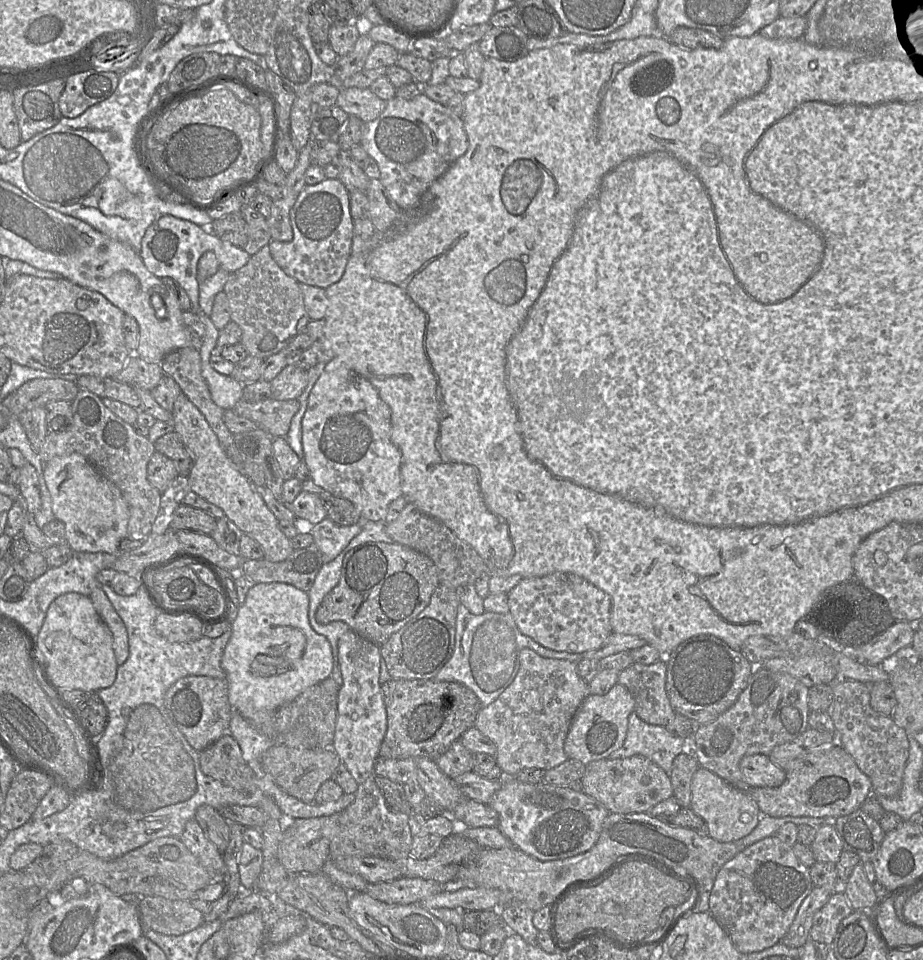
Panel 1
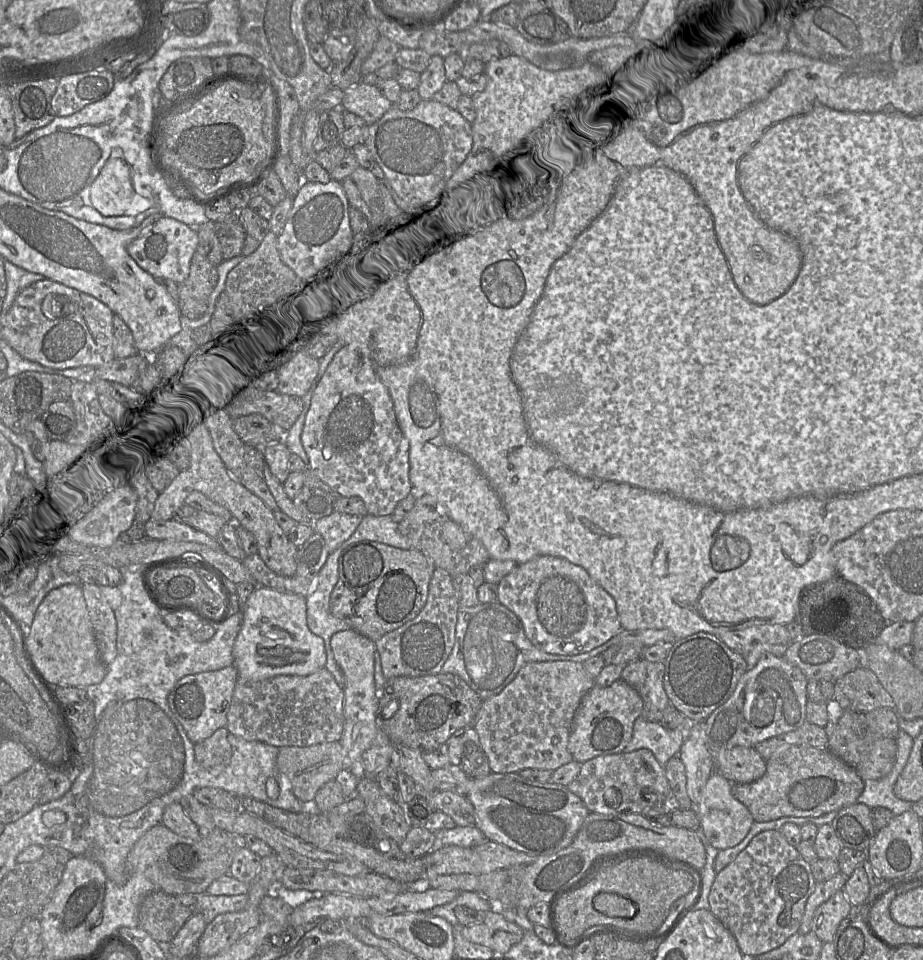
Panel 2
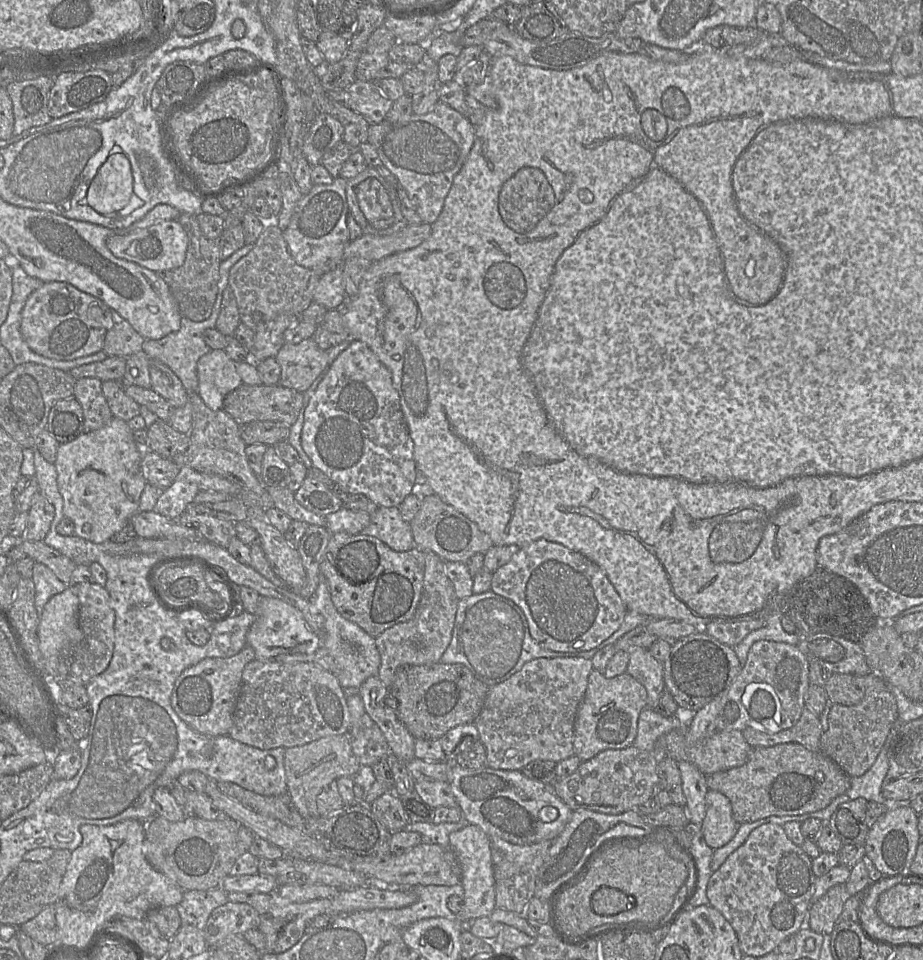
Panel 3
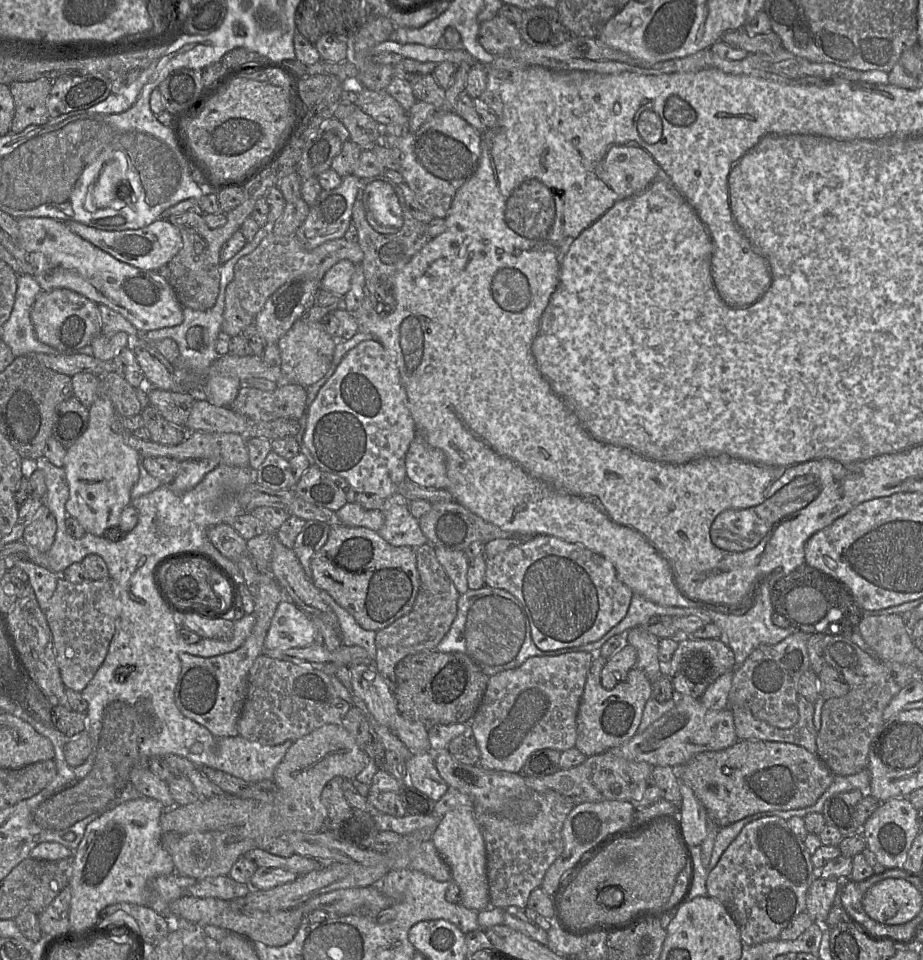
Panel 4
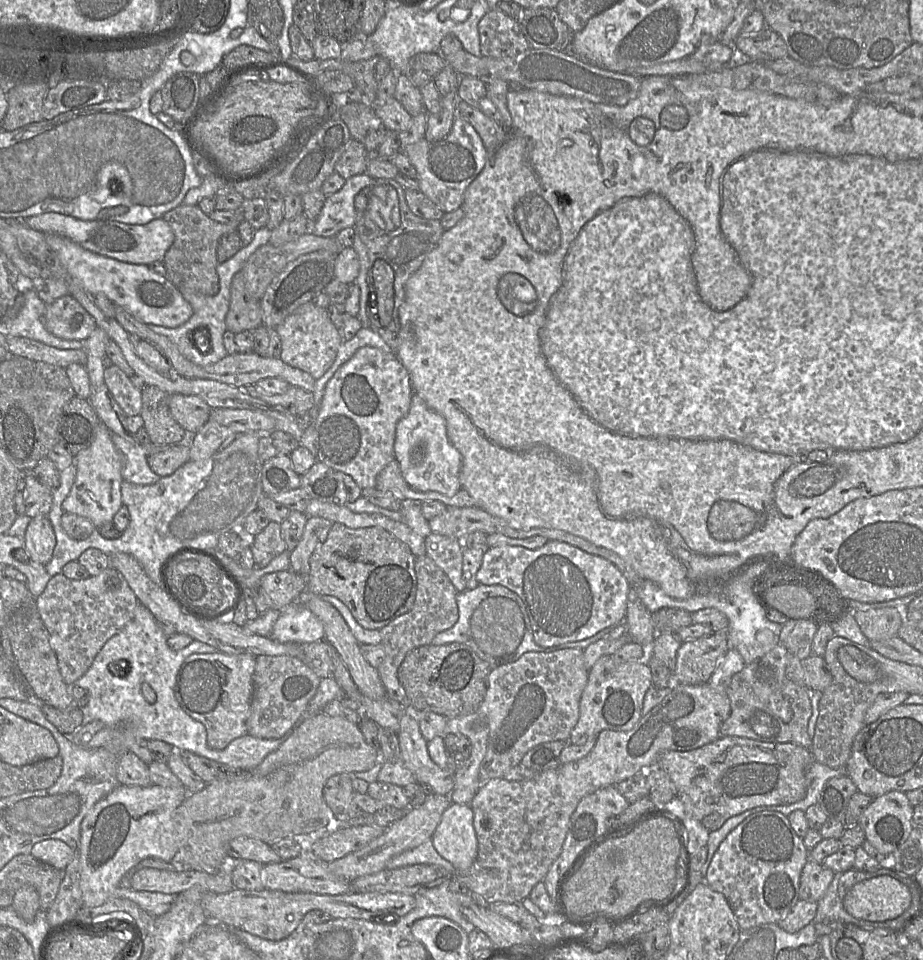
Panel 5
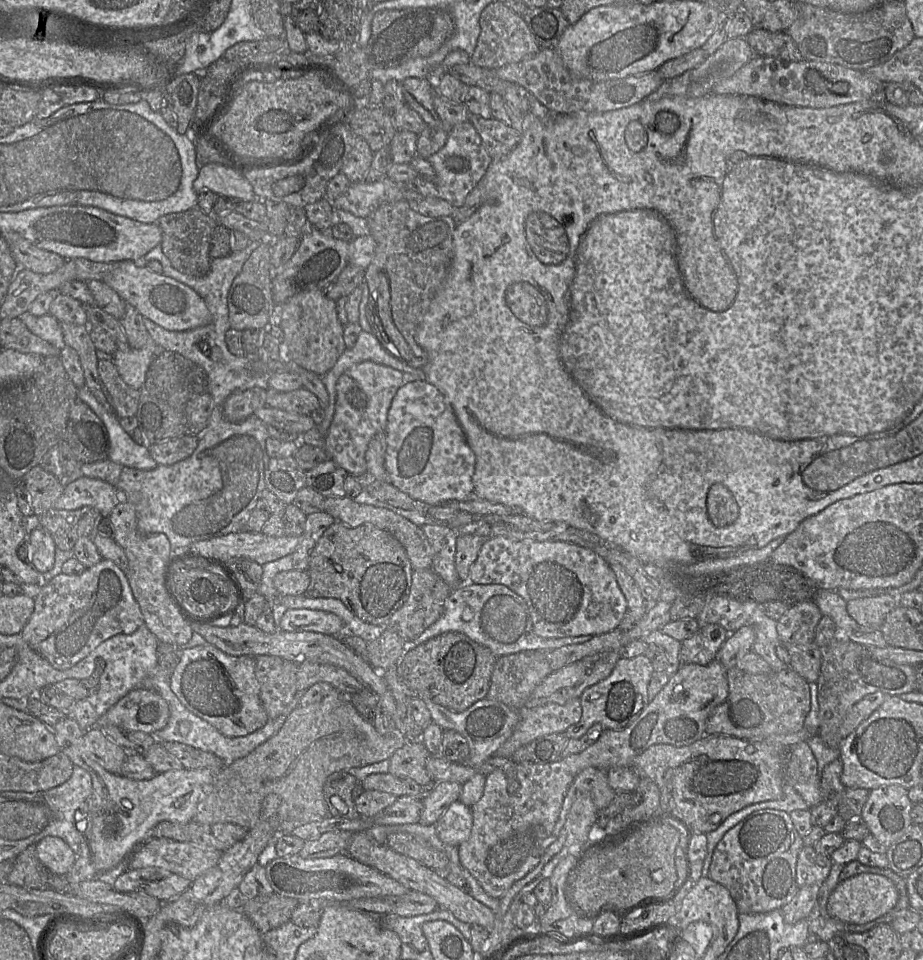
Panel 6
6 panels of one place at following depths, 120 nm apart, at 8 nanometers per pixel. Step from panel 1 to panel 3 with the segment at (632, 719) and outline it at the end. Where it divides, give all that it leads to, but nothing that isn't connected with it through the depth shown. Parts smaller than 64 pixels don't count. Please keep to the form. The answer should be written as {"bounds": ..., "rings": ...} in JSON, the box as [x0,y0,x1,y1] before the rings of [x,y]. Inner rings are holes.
{"bounds":[632,708,681,752],"rings":[[[645,708],[638,718],[638,731],[632,746],[655,752],[657,741],[665,734],[681,729],[677,715],[664,717],[655,709]]]}

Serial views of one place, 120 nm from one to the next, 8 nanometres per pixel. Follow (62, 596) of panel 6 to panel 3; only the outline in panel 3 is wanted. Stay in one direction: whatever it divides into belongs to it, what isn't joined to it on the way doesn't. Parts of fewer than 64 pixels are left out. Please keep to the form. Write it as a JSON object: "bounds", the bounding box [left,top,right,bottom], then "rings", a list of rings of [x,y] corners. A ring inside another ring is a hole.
{"bounds":[68,582,115,685],"rings":[[[95,582],[73,584],[79,598],[79,625],[82,640],[69,649],[68,676],[75,682],[87,685],[88,682],[104,672],[112,659],[115,645],[115,612],[110,605],[110,596],[105,586]]]}

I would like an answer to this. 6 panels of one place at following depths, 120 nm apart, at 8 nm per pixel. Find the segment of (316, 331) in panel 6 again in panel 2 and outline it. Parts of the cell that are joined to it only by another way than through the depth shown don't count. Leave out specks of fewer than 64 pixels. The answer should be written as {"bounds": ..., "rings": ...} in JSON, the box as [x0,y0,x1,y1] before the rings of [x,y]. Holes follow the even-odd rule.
{"bounds":[274,350,320,397],"rings":[[[301,350],[285,363],[274,366],[277,390],[286,395],[303,397],[315,380],[319,366],[320,360]]]}

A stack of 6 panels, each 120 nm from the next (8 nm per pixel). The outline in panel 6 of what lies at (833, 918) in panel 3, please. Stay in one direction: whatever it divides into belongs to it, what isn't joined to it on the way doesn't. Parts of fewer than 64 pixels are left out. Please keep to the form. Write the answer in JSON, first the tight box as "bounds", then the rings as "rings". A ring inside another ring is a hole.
{"bounds":[796,845,832,887],"rings":[[[804,845],[798,854],[796,865],[798,887],[821,885],[828,877],[832,864],[830,856],[818,853],[813,846]]]}

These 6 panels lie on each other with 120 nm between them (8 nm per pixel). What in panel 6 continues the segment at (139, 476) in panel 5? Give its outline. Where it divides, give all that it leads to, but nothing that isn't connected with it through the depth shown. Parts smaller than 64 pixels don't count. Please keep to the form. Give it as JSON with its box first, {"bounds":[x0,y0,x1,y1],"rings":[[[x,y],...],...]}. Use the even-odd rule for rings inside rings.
{"bounds":[77,385,158,470],"rings":[[[84,385],[78,388],[77,398],[86,403],[104,423],[109,437],[108,459],[112,462],[140,470],[152,470],[158,466],[149,448],[137,444],[120,426],[117,415],[108,412],[92,392]]]}

